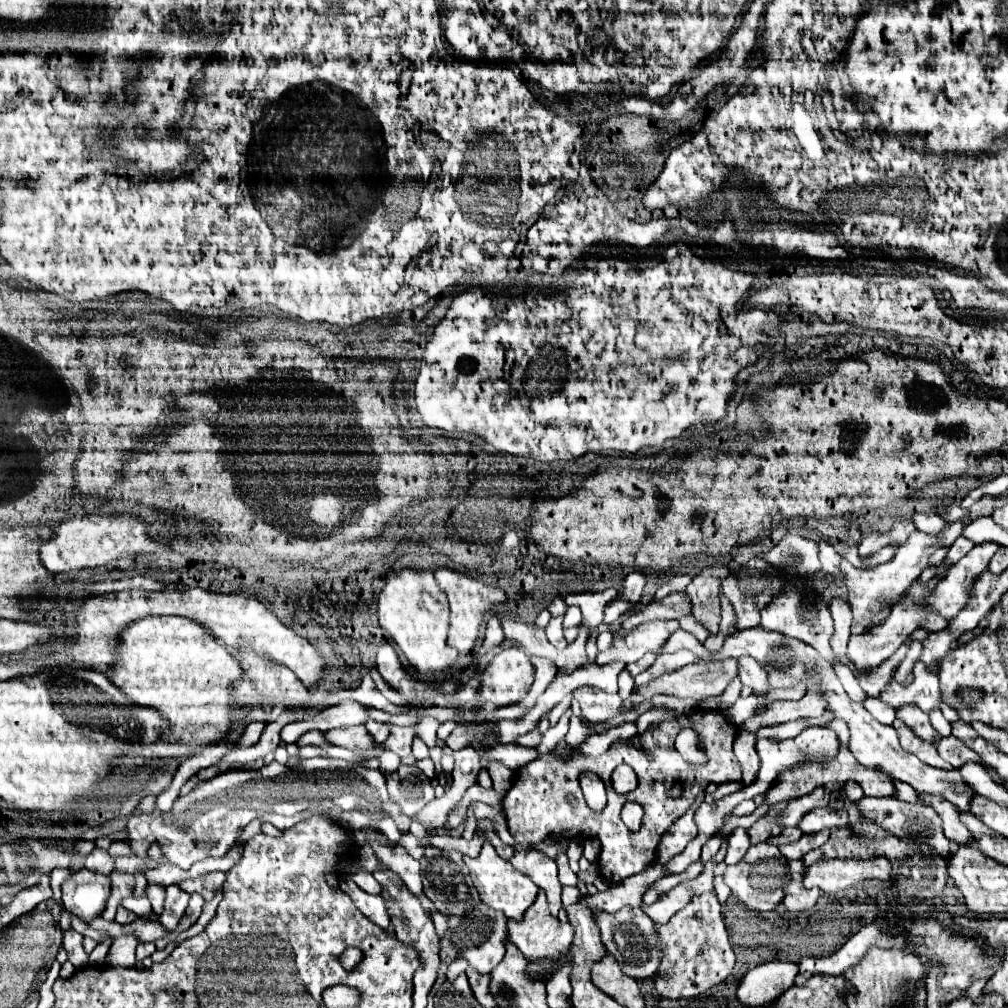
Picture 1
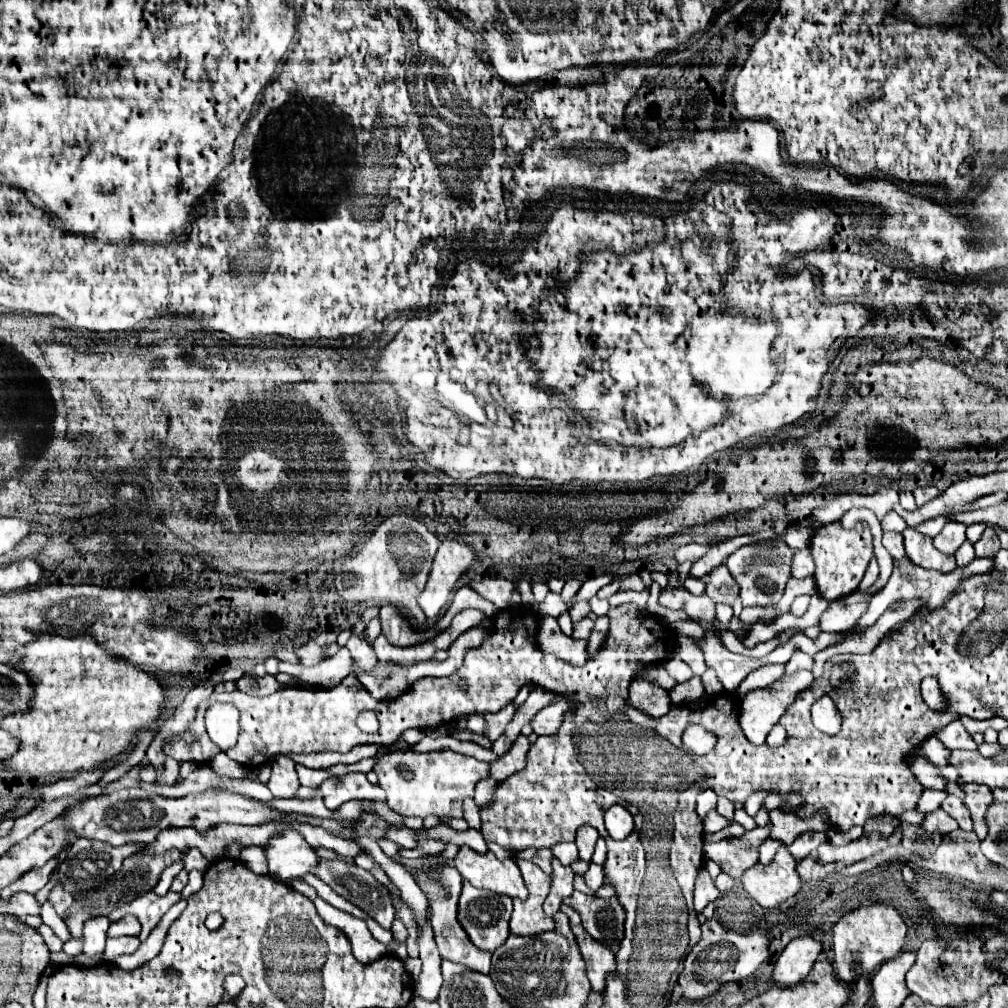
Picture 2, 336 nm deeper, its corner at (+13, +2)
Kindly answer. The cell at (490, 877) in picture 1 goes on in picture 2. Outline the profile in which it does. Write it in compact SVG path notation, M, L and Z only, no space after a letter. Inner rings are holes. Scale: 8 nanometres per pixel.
M462 846L454 858L454 866L464 876L464 880L472 882L476 888L486 888L496 894L508 894L510 898L528 898L528 890L524 886L522 874L514 860L498 860L492 852L478 854L468 846Z

